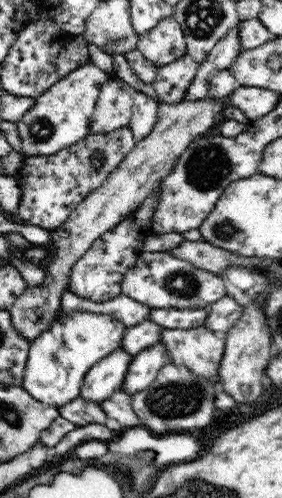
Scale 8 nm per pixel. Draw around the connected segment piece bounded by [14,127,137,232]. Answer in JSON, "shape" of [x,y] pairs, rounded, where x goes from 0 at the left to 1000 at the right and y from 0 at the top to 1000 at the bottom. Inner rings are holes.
{"shape":[[[447,255],[369,269],[316,267],[273,289],[202,309],[89,313],[71,341],[50,353],[74,378],[71,414],[50,436],[177,466],[213,458],[259,430],[259,420],[333,380],[348,380],[482,293],[461,255]]]}

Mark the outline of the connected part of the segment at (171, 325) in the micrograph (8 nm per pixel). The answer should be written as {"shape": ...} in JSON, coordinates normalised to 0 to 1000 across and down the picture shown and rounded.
{"shape":[[[532,618],[518,641],[567,653],[574,663],[667,663],[716,657],[730,643],[730,620],[567,620]]]}

